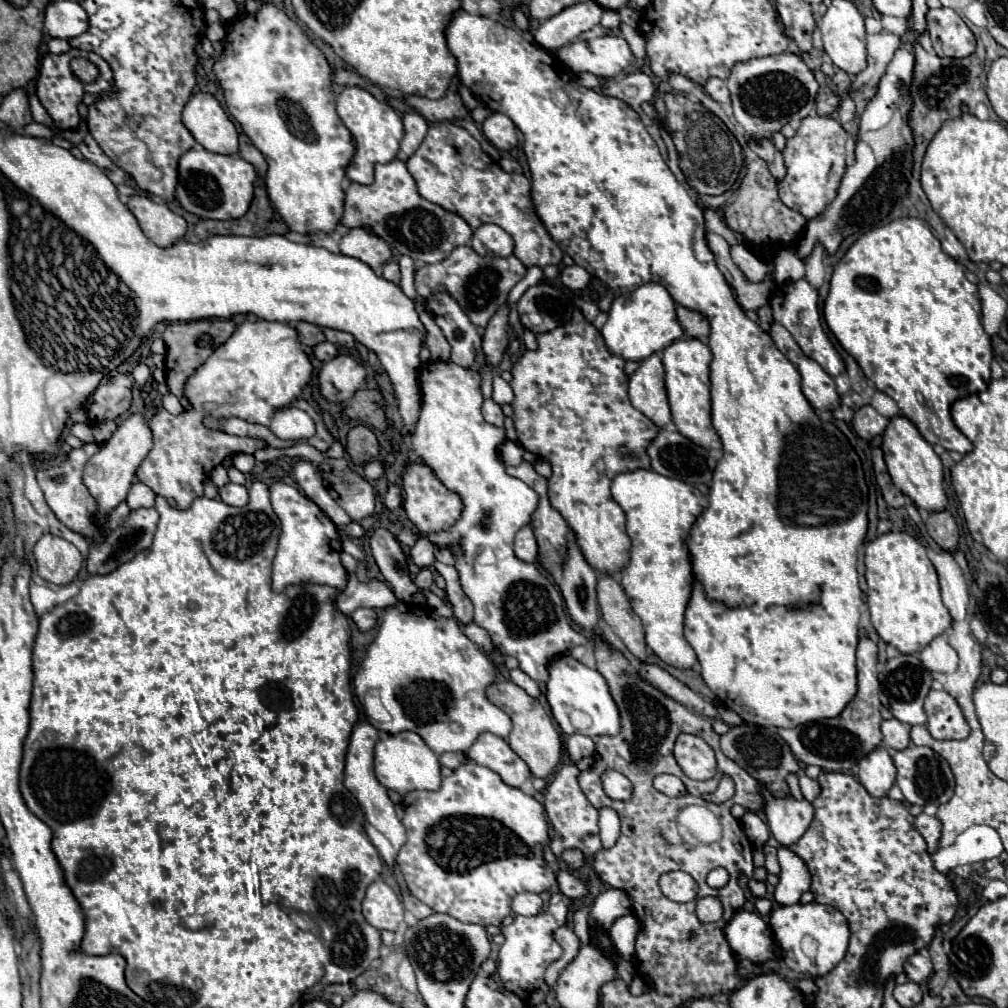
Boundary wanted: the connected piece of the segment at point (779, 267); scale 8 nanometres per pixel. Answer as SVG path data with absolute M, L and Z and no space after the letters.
M780 249L774 257L774 279L778 285L792 283L804 277L804 263L794 251Z

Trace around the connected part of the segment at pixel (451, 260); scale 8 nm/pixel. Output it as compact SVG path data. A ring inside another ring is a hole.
M456 247L448 259L436 263L436 265L426 265L416 271L416 289L424 297L428 291L448 291L460 307L464 307L466 315L476 323L478 327L486 327L490 317L496 313L500 305L506 303L510 289L526 275L526 267L514 257L482 257L472 251L472 247Z

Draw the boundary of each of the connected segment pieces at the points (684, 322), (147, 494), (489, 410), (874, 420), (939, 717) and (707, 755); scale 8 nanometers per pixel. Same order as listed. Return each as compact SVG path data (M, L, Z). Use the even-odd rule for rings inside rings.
M676 307L676 315L678 315L678 321L688 337L698 339L702 343L708 341L708 321L700 313L688 311L684 307Z
M136 481L128 493L126 503L130 505L130 509L140 509L140 507L152 507L154 505L154 491L150 487L146 487L144 483Z
M484 399L482 415L484 415L484 419L486 419L488 423L492 423L492 425L496 425L496 427L500 427L500 425L504 423L504 413L502 413L500 405L494 403L492 399Z
M864 405L864 407L860 407L860 409L856 411L856 415L854 415L854 419L852 419L852 425L854 425L854 431L856 431L862 439L870 441L872 437L882 435L882 433L886 431L888 419L882 417L882 415L878 415L872 405Z
M932 689L926 695L924 711L928 715L928 731L936 739L966 739L970 733L970 727L956 703L954 697L950 697L942 689Z
M678 735L674 745L674 757L680 769L696 781L706 781L716 775L714 751L698 735Z

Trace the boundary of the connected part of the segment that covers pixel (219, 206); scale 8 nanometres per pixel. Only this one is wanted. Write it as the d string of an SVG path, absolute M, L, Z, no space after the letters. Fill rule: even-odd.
M190 149L178 161L176 199L184 211L194 213L202 219L240 219L250 207L254 179L254 167L236 155L232 157L210 153L206 149Z

